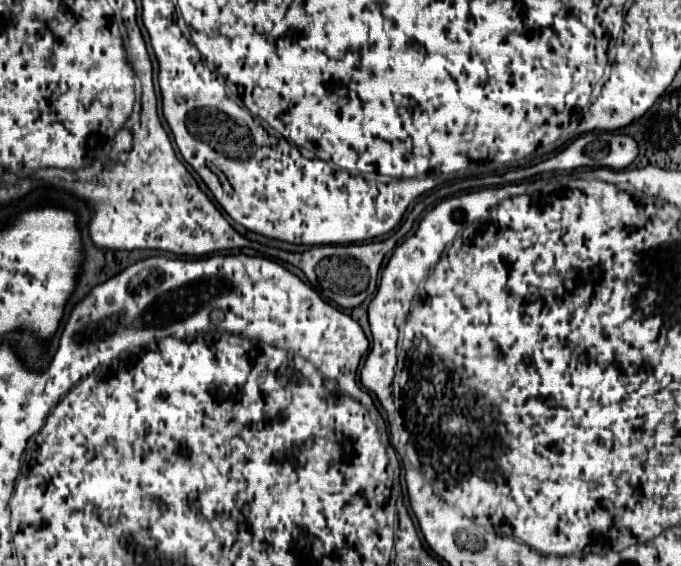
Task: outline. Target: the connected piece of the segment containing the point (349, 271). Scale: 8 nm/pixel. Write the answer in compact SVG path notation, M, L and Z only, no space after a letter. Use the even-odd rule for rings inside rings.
M406 226L398 228L390 238L378 240L378 242L366 242L366 244L348 244L348 246L314 246L306 252L290 252L275 249L277 257L284 262L294 264L300 268L306 278L310 280L312 288L326 300L342 306L342 308L356 308L360 306L368 296L376 292L378 282L378 270L388 252L394 250L396 242L408 232Z

